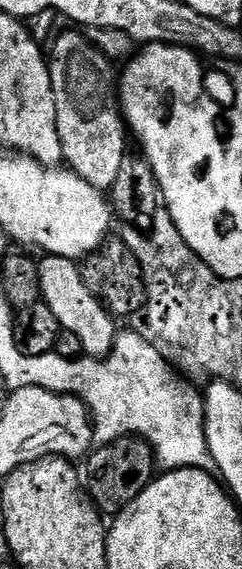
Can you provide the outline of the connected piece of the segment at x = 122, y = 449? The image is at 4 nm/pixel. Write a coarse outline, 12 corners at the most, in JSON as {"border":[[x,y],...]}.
{"border":[[143,436],[95,447],[84,488],[95,508],[117,514],[156,475]]}

